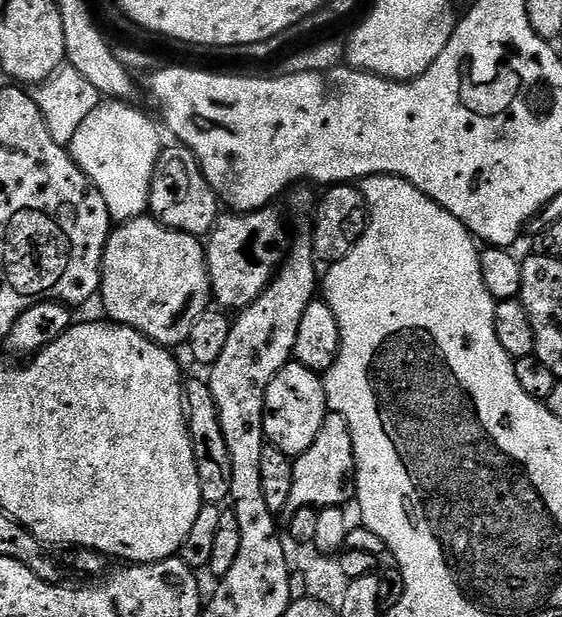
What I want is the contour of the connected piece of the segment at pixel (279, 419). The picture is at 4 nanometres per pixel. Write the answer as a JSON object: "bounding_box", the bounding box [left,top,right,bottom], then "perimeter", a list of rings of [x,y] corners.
{"bounding_box":[264,362,326,458],"perimeter":[[[291,362],[285,364],[272,378],[266,391],[264,402],[264,430],[266,439],[271,445],[291,458],[304,454],[312,442],[316,442],[316,434],[320,434],[320,426],[324,426],[326,407],[326,385],[319,373],[308,370],[304,365]]]}

